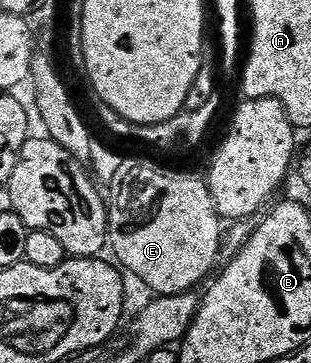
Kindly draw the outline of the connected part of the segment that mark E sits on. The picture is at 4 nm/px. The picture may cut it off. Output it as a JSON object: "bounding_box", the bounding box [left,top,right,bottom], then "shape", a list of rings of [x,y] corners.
{"bounding_box":[107,155,223,297],"shape":[[[130,155],[124,158],[119,171],[111,175],[110,181],[113,182],[109,185],[109,193],[107,189],[107,245],[111,253],[113,249],[114,255],[117,256],[116,264],[126,274],[134,273],[147,288],[154,289],[152,292],[162,297],[196,290],[196,285],[214,272],[213,264],[216,263],[217,256],[220,258],[223,253],[223,219],[217,214],[208,184],[202,178],[200,181],[189,173],[172,173],[171,170],[160,169],[141,157]]]}

